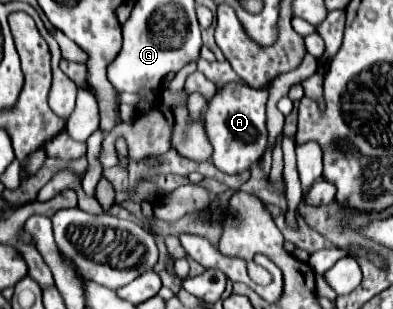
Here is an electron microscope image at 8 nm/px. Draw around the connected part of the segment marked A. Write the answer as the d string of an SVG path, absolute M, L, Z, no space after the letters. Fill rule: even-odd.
M228 82L214 98L208 102L202 122L206 128L206 136L212 144L212 162L224 174L242 174L250 170L268 148L268 132L266 132L266 100L268 86L252 88L244 82Z

